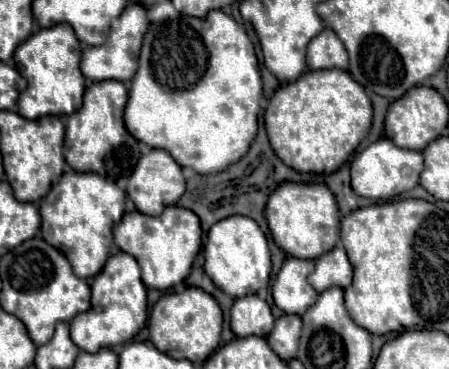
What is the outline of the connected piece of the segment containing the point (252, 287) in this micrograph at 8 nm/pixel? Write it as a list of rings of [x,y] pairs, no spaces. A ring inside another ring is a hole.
[[[234,214],[216,222],[208,232],[204,256],[206,256],[206,264],[204,264],[206,274],[224,294],[232,298],[256,294],[260,288],[266,288],[270,282],[272,262],[270,262],[266,236],[260,230],[260,226],[248,216]]]

